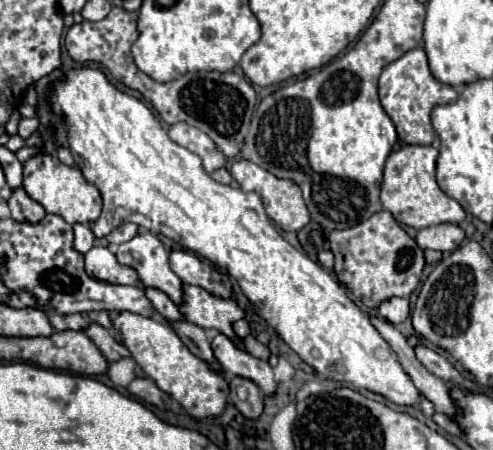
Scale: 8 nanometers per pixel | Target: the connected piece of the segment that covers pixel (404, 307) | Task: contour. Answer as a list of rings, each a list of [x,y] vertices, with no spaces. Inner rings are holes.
[[[391,297],[379,305],[379,315],[391,325],[399,325],[409,317],[409,301],[403,297]]]

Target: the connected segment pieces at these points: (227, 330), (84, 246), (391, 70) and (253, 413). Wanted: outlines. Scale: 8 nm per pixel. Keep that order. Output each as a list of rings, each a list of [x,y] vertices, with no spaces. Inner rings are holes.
[[[183,285],[185,289],[185,305],[179,307],[183,317],[189,323],[195,323],[203,329],[217,329],[219,333],[227,335],[235,347],[245,351],[243,341],[235,335],[233,323],[245,317],[245,311],[233,299],[221,299],[207,293],[201,287]]]
[[[79,223],[73,225],[73,229],[75,229],[75,249],[79,253],[87,253],[95,243],[93,231],[87,225],[79,225]]]
[[[421,47],[407,51],[397,61],[389,63],[379,77],[379,97],[385,113],[395,123],[399,141],[407,145],[431,145],[435,139],[435,131],[429,121],[429,113],[435,105],[453,103],[457,99],[457,91],[451,85],[437,81],[427,65],[427,55]]]
[[[241,377],[231,379],[229,387],[231,387],[231,401],[243,413],[243,417],[259,419],[259,415],[263,413],[263,407],[265,407],[261,389],[253,381],[241,379]]]

